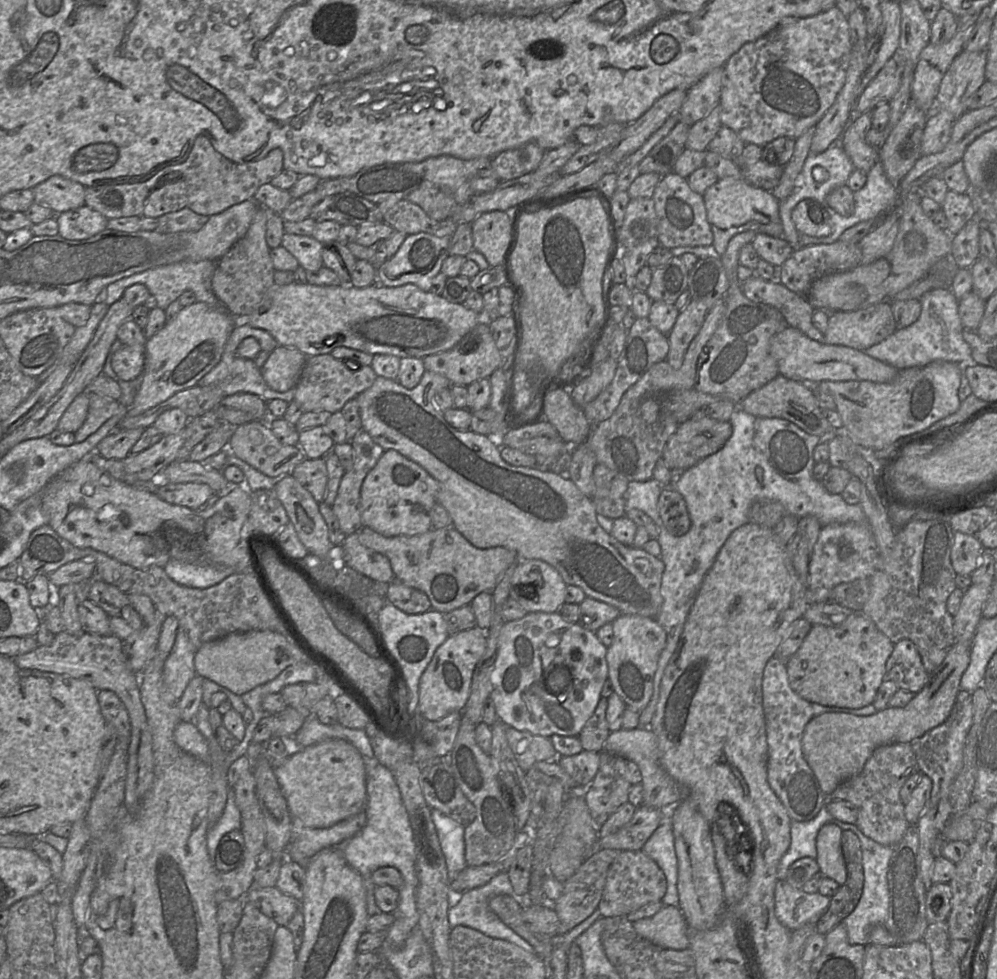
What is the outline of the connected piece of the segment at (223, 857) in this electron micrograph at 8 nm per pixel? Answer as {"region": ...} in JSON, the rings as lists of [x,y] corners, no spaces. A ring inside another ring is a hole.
{"region":[[[241,830],[225,834],[217,847],[214,866],[217,872],[230,872],[240,867],[246,857],[246,846]]]}

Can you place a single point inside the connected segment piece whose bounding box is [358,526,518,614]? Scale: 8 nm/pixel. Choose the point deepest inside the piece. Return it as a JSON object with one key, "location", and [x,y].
{"location":[442,563]}

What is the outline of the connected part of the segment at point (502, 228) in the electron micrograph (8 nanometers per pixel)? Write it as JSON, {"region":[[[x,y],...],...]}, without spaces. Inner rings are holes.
{"region":[[[490,211],[472,223],[473,249],[481,253],[490,267],[504,270],[513,236],[512,215],[508,211]]]}

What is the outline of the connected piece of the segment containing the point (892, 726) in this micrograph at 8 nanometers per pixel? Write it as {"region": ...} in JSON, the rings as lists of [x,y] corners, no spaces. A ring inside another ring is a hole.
{"region":[[[955,642],[942,663],[929,674],[924,688],[904,707],[887,707],[870,716],[823,713],[805,726],[801,739],[804,759],[825,796],[842,782],[859,774],[876,748],[891,743],[912,743],[942,724],[950,715],[960,691],[960,680],[969,665],[971,642]]]}

